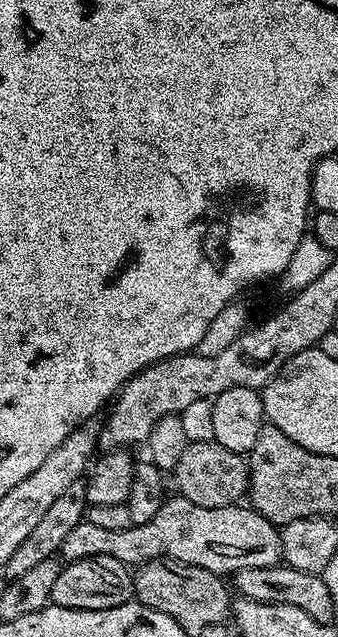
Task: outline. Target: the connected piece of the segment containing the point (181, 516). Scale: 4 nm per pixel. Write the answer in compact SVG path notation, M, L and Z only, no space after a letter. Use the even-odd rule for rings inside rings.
M174 494L162 501L160 510L156 510L156 515L148 522L131 524L124 530L104 530L104 526L92 526L92 522L85 519L79 524L71 523L66 529L60 556L66 562L111 556L127 566L165 560L200 566L209 572L233 574L245 568L267 568L279 563L282 551L278 533L275 524L252 507L229 504L223 508L205 508Z

